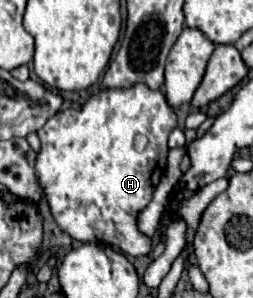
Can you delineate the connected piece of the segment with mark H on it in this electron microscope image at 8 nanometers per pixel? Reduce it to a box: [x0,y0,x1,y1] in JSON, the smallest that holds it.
[36,84,178,256]

